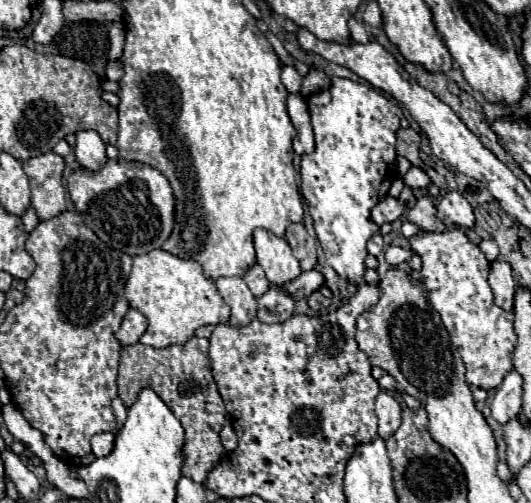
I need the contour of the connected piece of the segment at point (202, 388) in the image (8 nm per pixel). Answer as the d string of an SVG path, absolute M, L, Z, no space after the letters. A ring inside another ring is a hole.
M192 336L182 346L168 348L152 348L144 344L124 346L120 350L120 372L118 372L118 398L124 406L132 406L142 388L152 388L164 404L174 412L184 428L184 464L182 474L192 478L194 482L204 482L208 472L222 460L224 446L220 442L220 430L228 422L228 412L218 394L216 382L210 370L208 358L208 340Z

